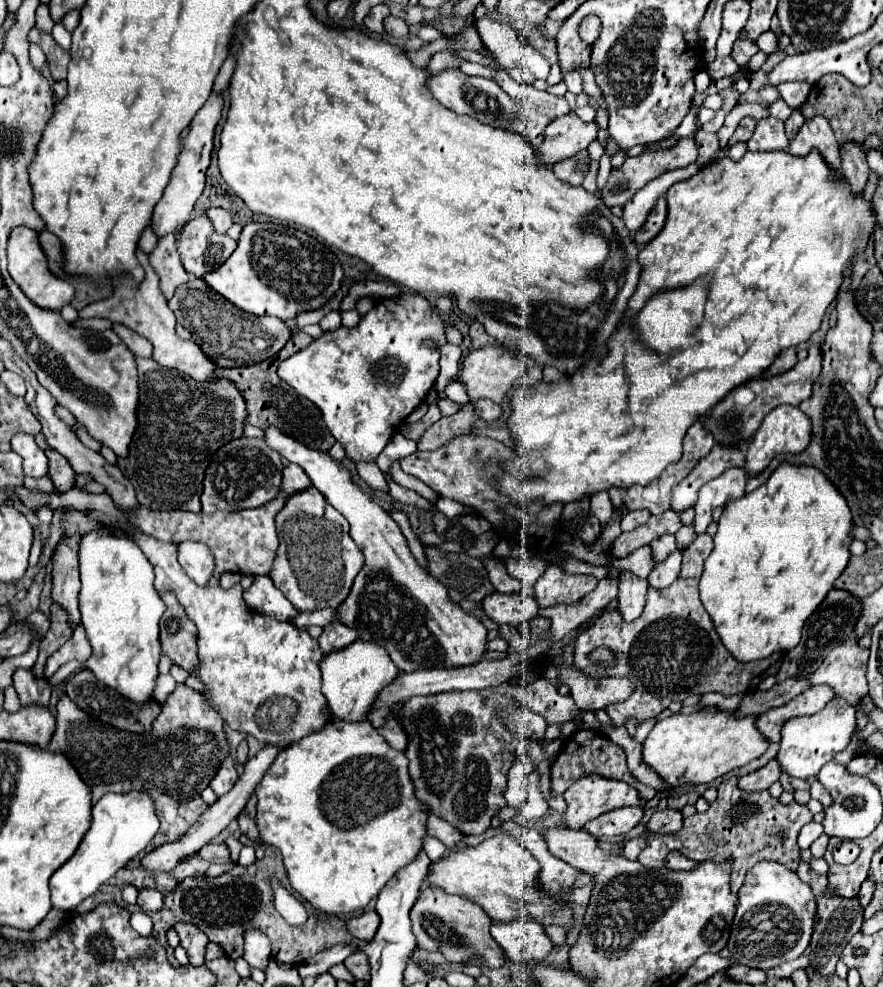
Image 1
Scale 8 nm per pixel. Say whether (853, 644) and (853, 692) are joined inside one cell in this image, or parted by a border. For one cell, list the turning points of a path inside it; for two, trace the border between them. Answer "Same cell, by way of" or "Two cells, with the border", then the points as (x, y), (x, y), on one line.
Same cell, by way of (845, 668)

